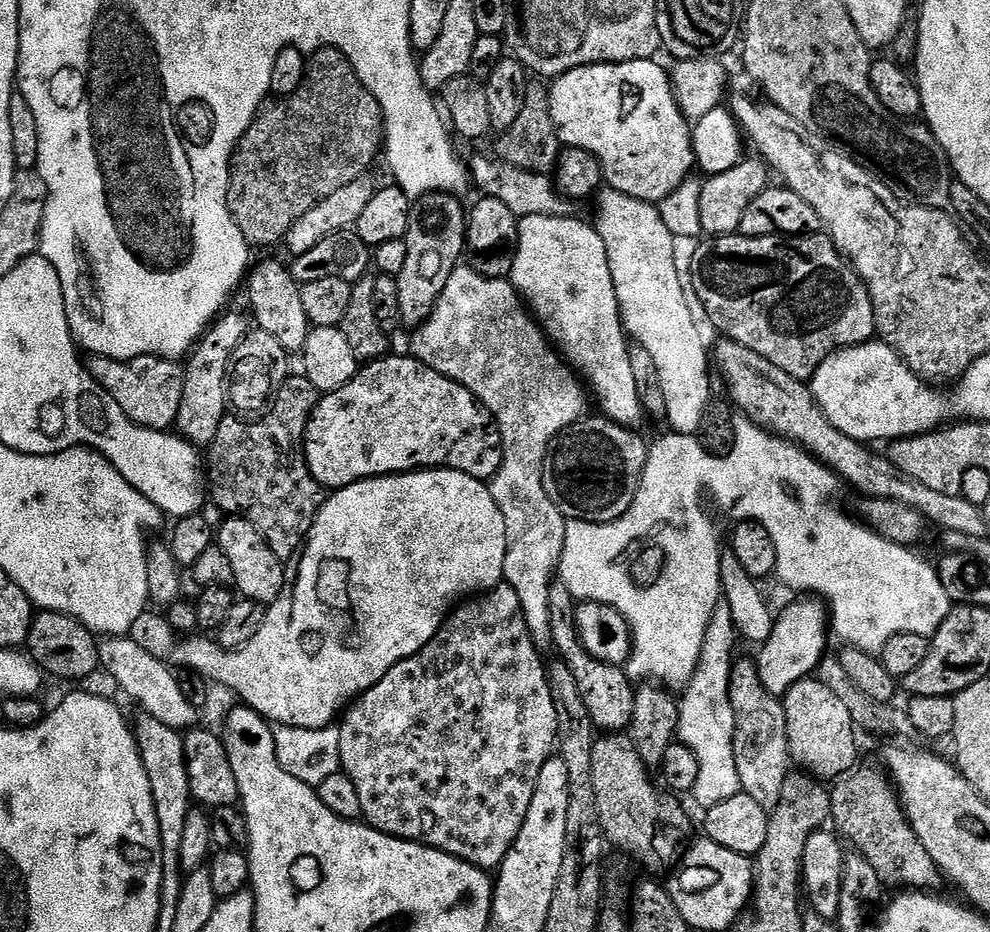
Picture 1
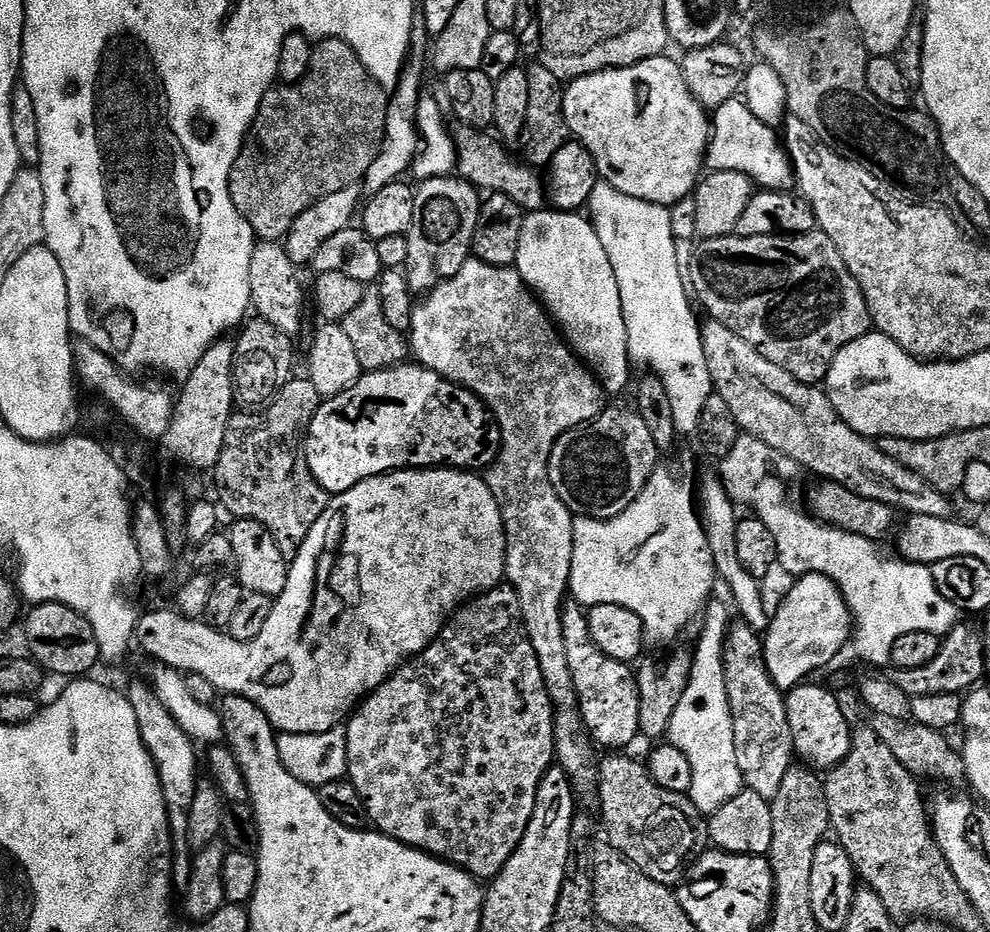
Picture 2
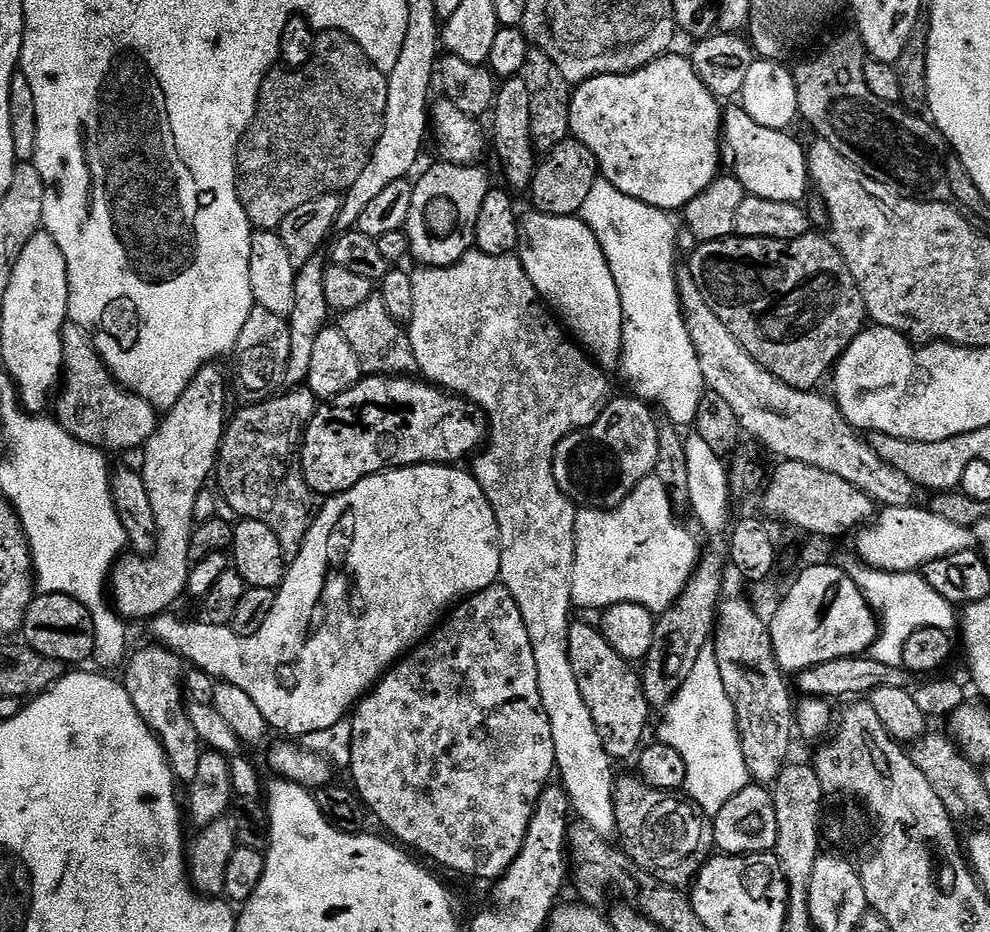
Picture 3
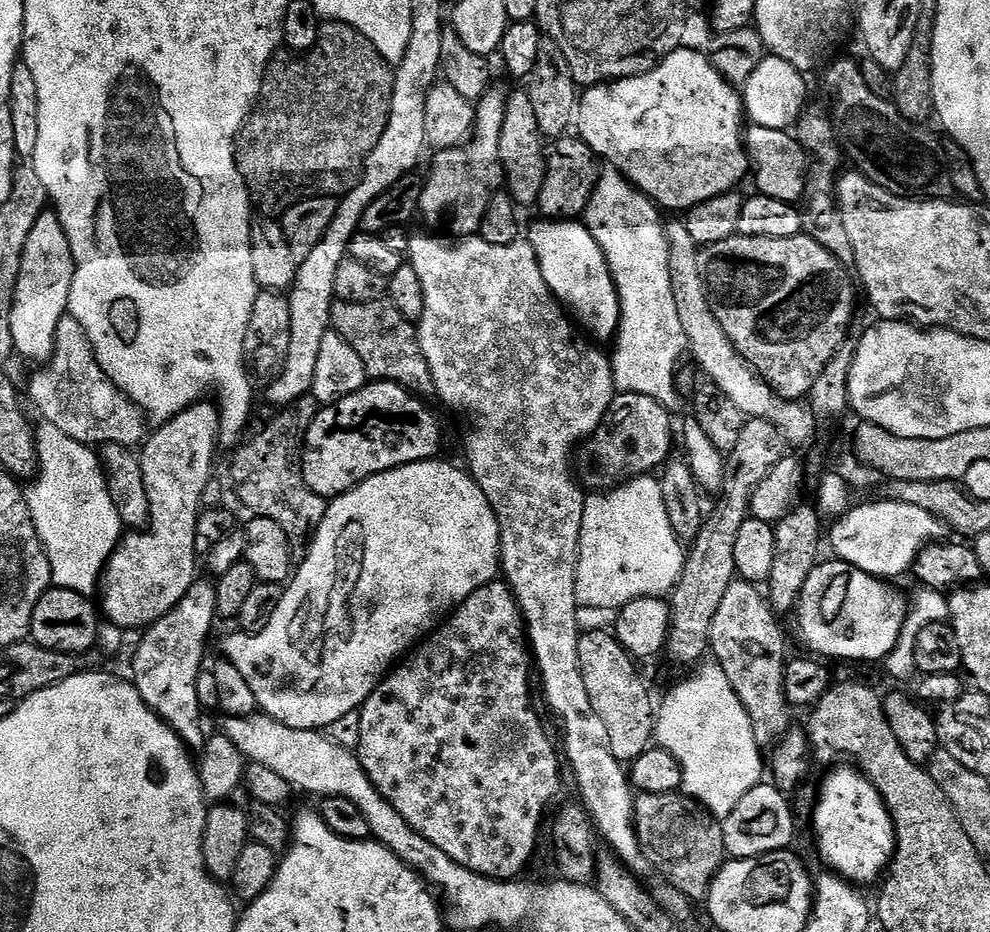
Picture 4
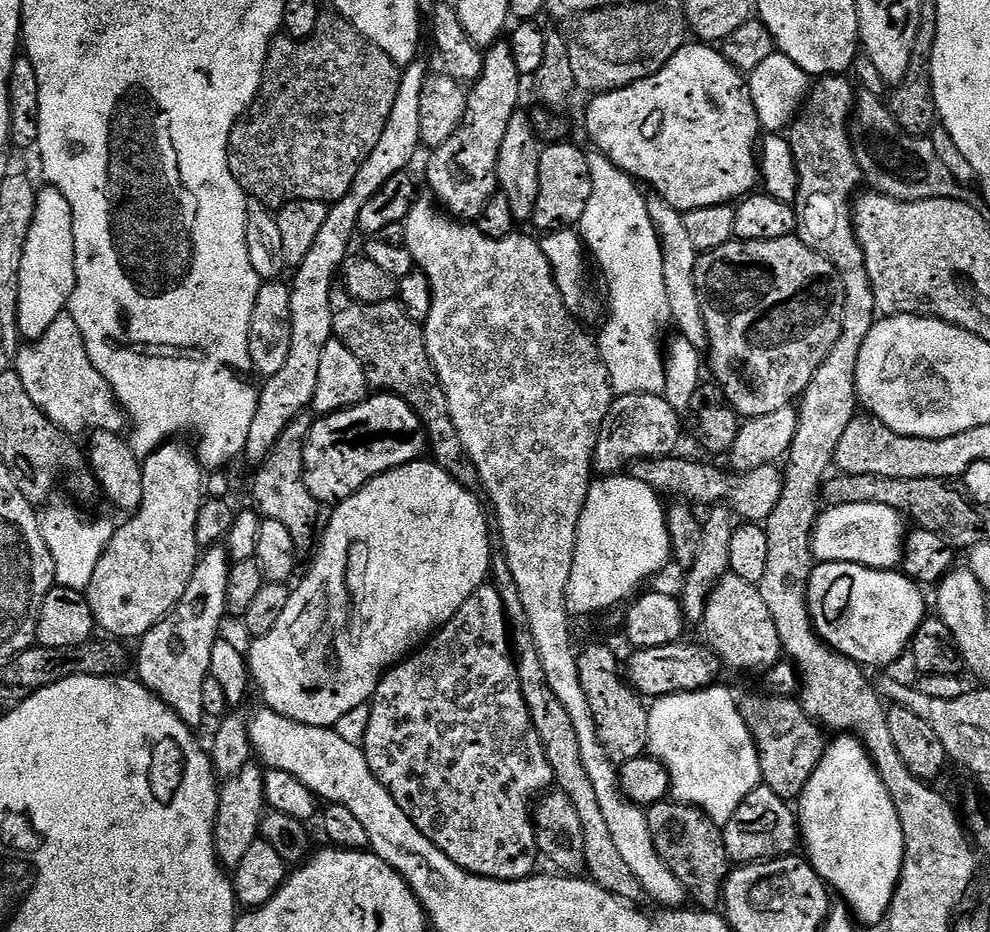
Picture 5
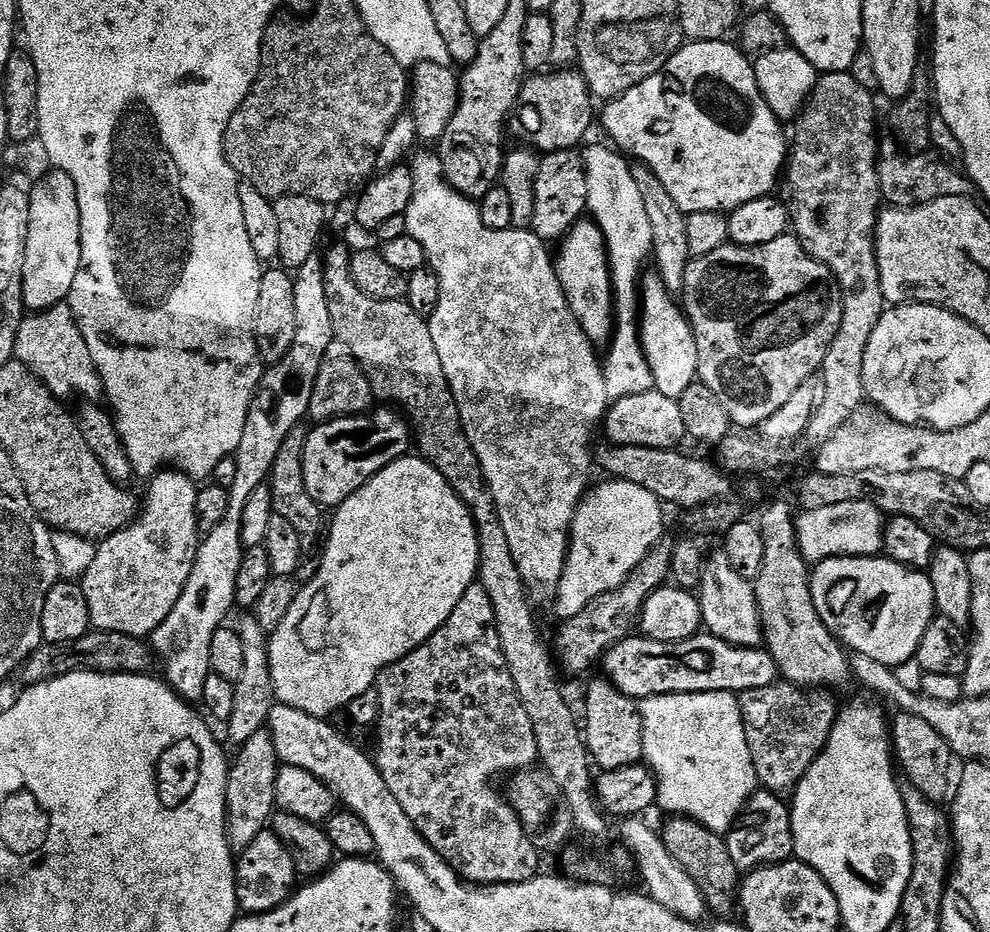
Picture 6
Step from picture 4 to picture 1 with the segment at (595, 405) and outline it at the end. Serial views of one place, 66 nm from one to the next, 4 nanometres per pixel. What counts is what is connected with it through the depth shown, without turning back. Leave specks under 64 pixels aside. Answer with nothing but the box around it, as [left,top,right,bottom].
[411,266,589,650]

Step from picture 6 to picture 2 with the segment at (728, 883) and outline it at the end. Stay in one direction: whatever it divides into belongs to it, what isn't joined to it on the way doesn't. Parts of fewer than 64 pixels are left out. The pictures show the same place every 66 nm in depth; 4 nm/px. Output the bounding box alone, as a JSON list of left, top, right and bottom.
[598,754,709,886]

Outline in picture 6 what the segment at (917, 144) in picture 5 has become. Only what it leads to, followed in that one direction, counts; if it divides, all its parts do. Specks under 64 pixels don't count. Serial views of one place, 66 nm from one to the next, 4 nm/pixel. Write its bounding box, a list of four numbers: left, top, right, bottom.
[876,142,974,208]

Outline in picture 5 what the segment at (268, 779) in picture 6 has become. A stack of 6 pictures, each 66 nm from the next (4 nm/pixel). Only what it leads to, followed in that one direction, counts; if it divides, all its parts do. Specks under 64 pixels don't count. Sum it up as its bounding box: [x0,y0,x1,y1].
[214,762,266,870]

